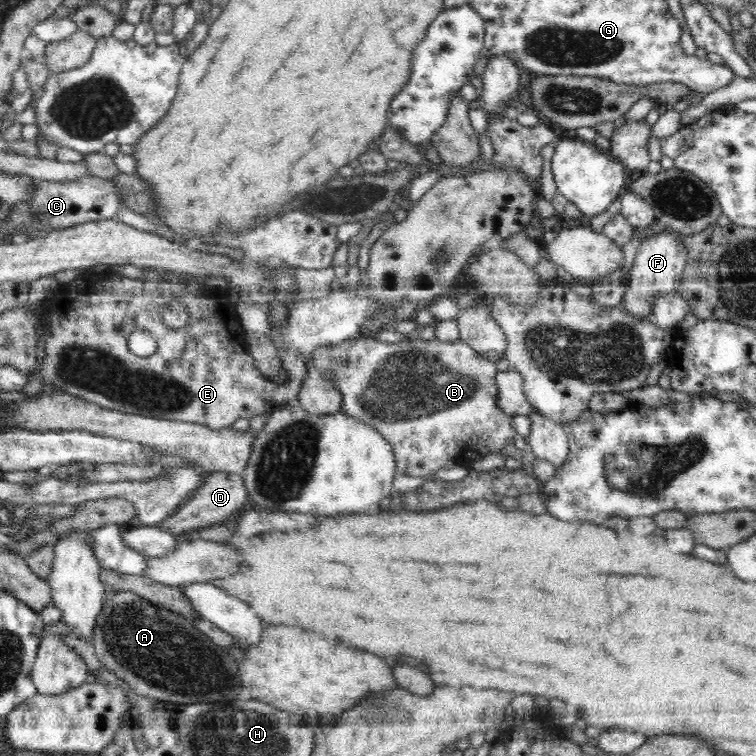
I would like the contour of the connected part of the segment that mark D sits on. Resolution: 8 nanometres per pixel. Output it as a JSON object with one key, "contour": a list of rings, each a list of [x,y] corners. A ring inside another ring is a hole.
{"contour":[[[212,472],[208,473],[204,484],[178,508],[176,514],[158,522],[158,529],[173,535],[188,533],[216,523],[226,522],[241,512],[241,507],[249,501],[248,491],[240,473]]]}

